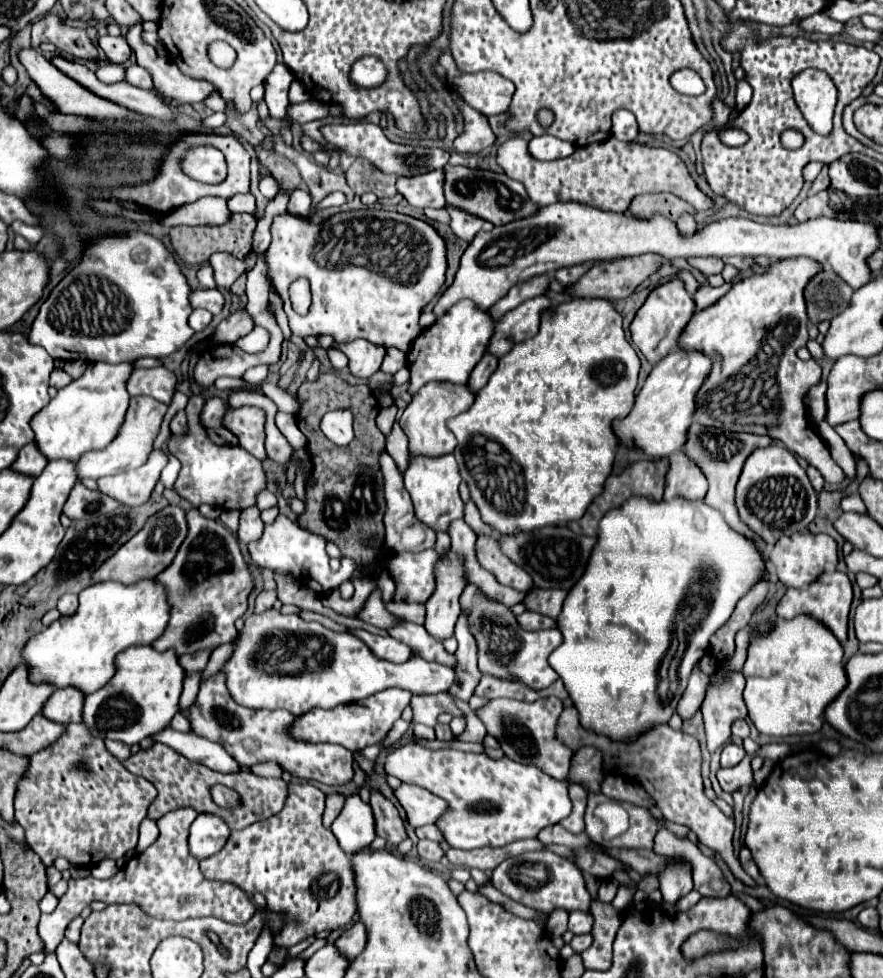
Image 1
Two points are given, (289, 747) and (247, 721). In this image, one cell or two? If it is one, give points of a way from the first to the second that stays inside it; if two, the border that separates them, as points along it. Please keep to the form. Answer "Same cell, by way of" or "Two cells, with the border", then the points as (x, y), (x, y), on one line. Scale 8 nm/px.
Same cell, by way of (253, 728)

